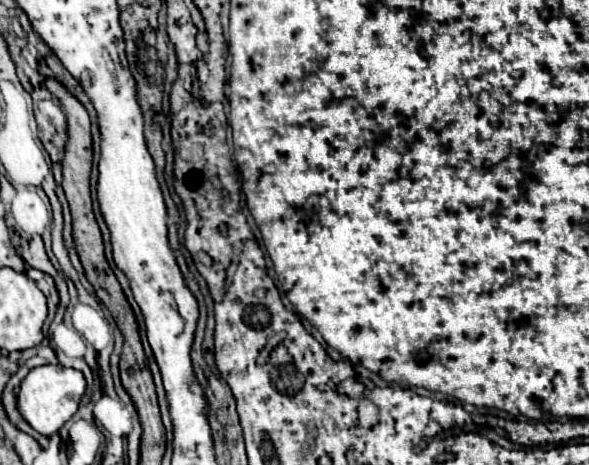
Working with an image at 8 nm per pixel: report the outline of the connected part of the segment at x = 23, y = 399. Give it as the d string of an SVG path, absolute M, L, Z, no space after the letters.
M42 365L32 369L24 377L18 393L18 411L32 429L48 437L54 435L78 411L84 389L86 389L86 381L80 371L66 369L62 365Z

